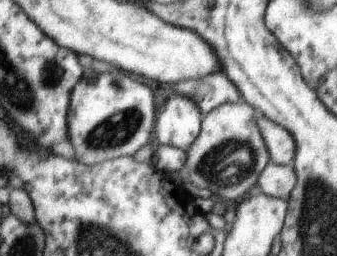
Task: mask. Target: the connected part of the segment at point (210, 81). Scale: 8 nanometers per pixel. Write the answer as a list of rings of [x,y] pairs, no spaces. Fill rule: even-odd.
[[[223,72],[212,73],[202,79],[187,79],[171,85],[174,93],[190,97],[199,107],[202,115],[211,112],[224,103],[241,100],[239,89]]]

